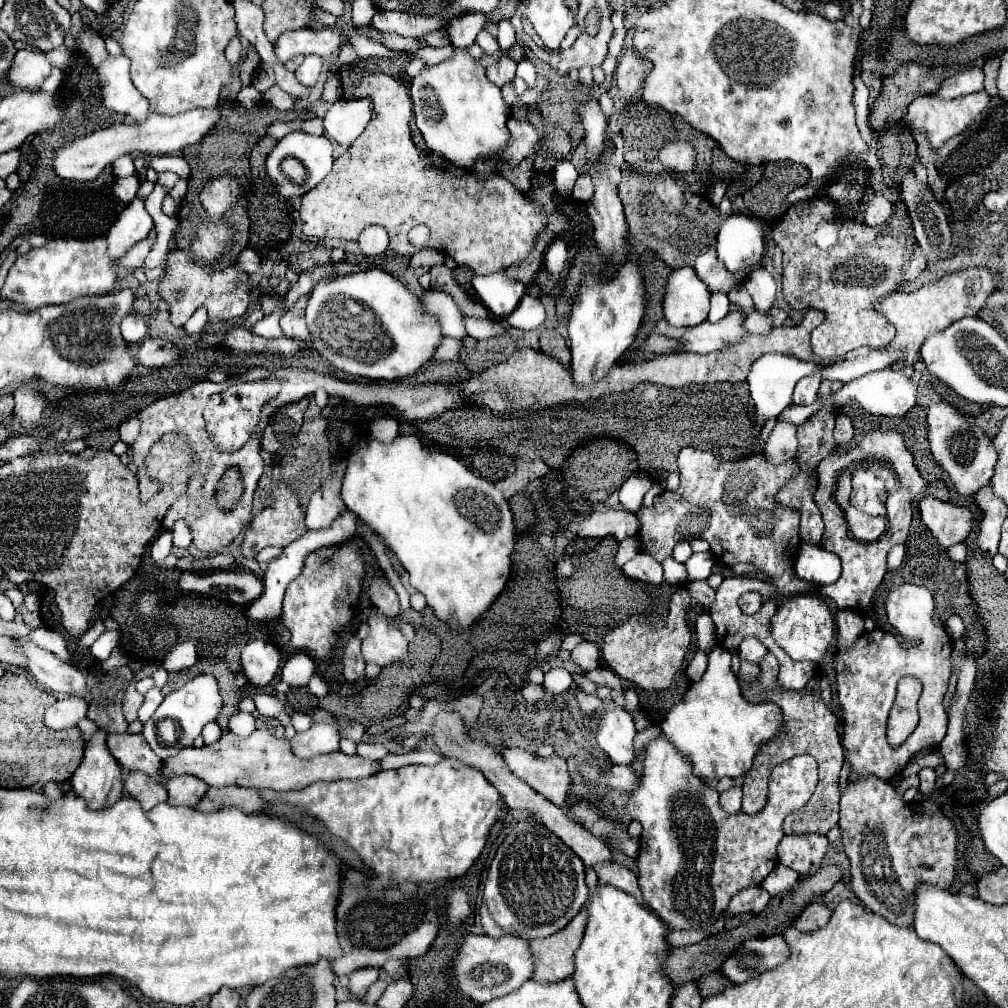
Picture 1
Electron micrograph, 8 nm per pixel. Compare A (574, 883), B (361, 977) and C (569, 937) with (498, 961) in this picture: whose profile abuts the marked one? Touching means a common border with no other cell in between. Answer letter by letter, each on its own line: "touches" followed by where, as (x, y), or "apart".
A: touches (505, 935)
B: apart
C: touches (531, 956)

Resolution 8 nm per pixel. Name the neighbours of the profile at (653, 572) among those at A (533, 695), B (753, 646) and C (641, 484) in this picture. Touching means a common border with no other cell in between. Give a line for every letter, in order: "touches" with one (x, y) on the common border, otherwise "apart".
A: apart
B: apart
C: apart

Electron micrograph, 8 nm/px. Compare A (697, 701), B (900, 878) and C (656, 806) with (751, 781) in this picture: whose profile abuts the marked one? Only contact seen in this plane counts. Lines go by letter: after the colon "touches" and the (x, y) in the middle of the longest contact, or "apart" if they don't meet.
A: touches (773, 737)
B: touches (839, 810)
C: touches (768, 788)

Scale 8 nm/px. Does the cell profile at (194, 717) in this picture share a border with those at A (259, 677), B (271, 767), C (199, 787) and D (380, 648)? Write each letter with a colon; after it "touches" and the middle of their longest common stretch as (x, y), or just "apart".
A: apart
B: touches (176, 753)
C: apart
D: apart

